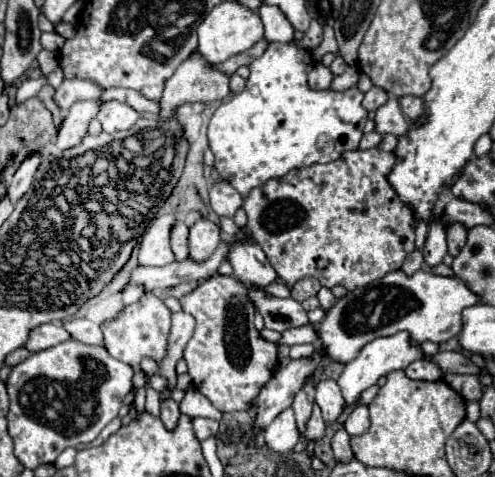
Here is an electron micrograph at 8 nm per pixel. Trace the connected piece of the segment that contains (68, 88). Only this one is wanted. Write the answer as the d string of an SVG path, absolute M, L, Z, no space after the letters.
M64 80L60 84L60 88L54 92L54 102L60 110L68 110L74 102L78 100L92 100L98 98L102 94L102 90L96 84L90 84L88 80Z

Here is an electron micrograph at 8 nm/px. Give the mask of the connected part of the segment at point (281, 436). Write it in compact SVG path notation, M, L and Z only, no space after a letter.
M290 408L284 410L282 414L278 414L264 432L266 446L274 452L290 452L294 448L294 444L298 442L298 436L300 436L300 432L296 428L294 412Z

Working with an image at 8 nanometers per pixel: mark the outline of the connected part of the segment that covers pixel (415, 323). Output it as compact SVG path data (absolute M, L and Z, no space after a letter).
M394 270L382 280L356 288L336 300L336 304L326 312L326 318L316 326L316 332L322 342L324 356L346 364L354 360L368 342L402 330L410 334L412 344L422 344L426 340L436 344L446 342L462 330L462 310L478 302L478 296L474 296L474 292L470 292L456 276L444 278L428 270L418 270L408 278L402 270Z

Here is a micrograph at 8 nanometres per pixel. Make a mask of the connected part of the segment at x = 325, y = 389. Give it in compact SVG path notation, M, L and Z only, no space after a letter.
M320 380L316 384L316 404L322 410L326 422L336 422L344 410L344 398L340 386L334 380Z

